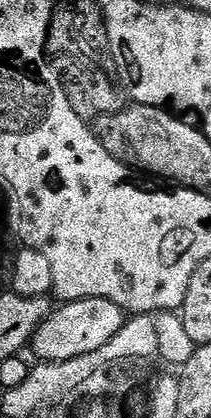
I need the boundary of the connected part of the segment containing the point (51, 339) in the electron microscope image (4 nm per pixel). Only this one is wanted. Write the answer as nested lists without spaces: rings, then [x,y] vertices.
[[[106,298],[70,300],[56,307],[49,311],[48,317],[40,323],[32,336],[30,352],[33,352],[37,356],[35,359],[40,362],[65,362],[66,359],[93,353],[110,341],[126,321],[123,309],[114,306],[114,302],[106,302]]]

